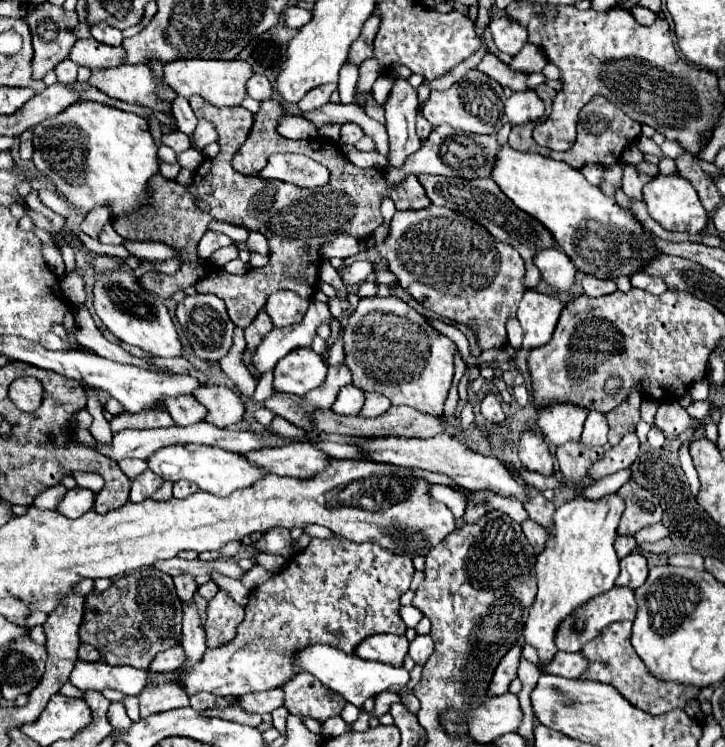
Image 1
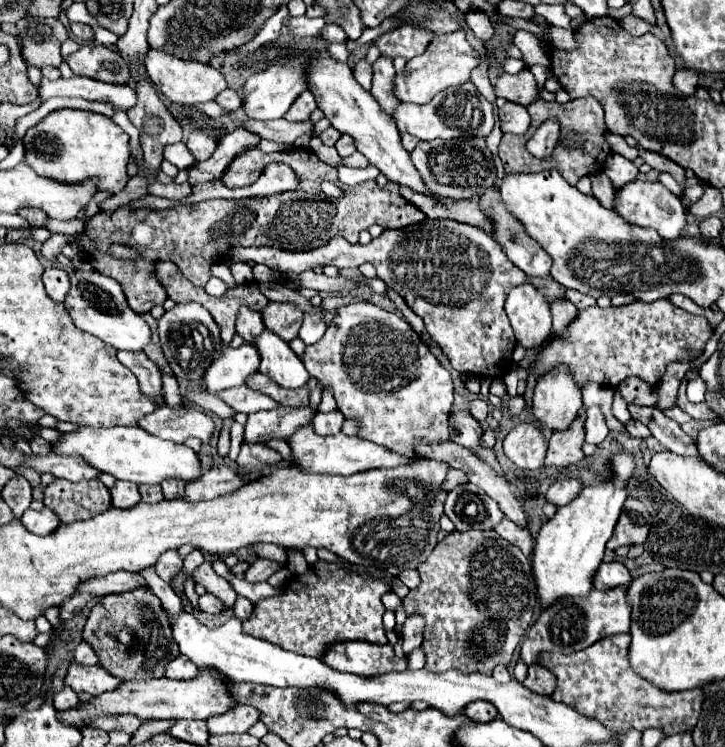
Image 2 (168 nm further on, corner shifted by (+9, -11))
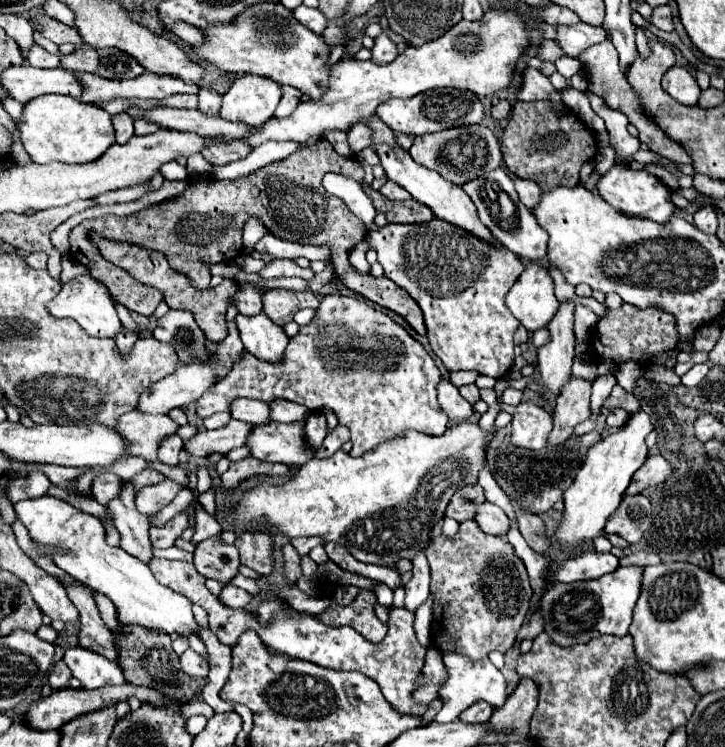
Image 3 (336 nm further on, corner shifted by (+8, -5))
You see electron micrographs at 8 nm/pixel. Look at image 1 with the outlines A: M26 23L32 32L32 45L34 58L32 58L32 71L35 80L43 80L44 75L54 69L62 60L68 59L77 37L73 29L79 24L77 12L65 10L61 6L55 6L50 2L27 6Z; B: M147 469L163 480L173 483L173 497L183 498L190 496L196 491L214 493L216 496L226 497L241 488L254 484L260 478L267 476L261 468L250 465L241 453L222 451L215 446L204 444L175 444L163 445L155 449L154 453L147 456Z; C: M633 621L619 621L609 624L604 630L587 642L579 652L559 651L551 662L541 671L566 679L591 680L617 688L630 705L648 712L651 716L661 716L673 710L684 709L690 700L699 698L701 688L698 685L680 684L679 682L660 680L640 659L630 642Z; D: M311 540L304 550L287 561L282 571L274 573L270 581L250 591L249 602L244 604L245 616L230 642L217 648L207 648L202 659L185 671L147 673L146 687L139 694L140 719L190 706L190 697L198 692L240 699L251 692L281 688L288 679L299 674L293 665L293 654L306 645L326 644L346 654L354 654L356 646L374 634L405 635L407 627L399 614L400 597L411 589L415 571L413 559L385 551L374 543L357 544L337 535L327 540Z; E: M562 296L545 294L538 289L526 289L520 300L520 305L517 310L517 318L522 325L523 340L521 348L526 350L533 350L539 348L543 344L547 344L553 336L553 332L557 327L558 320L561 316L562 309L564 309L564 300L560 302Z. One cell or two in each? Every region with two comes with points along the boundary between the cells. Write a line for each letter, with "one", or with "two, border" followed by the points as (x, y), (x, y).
A: one
B: two, border (173, 483), (177, 479), (187, 479), (199, 488)
C: two, border (579, 652), (586, 661), (586, 666), (577, 678)
D: two, border (146, 687), (159, 686), (166, 682), (175, 682), (189, 697)
E: one

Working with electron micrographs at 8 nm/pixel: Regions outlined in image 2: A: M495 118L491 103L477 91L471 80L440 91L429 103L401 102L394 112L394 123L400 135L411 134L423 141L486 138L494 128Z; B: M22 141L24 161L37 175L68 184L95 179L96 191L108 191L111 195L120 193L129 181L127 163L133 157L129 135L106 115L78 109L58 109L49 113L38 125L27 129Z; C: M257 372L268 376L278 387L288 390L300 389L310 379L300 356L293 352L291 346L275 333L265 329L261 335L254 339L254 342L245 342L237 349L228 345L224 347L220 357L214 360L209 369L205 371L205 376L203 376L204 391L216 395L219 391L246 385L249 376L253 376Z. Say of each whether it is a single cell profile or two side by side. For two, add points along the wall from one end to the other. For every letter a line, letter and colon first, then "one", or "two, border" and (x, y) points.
A: one
B: one
C: two, border (254, 342), (260, 354), (259, 371)

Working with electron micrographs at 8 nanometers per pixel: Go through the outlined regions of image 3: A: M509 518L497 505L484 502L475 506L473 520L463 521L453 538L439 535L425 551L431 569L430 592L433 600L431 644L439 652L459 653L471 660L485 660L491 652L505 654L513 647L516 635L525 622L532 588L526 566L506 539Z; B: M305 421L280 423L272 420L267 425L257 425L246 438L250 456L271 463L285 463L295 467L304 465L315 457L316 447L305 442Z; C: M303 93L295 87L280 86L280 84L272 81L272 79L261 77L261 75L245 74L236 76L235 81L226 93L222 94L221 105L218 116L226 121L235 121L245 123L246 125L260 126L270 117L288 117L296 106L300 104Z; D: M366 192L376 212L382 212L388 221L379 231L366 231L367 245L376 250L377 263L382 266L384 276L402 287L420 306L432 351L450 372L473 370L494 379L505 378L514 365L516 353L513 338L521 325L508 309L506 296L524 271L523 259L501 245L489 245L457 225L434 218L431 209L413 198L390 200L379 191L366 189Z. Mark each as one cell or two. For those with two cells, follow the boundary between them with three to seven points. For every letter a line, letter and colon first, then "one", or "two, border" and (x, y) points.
A: two, border (473, 519), (483, 532), (504, 536)
B: one
C: two, border (281, 86), (281, 96), (273, 111), (273, 115)
D: two, border (433, 218), (426, 222), (388, 224)

